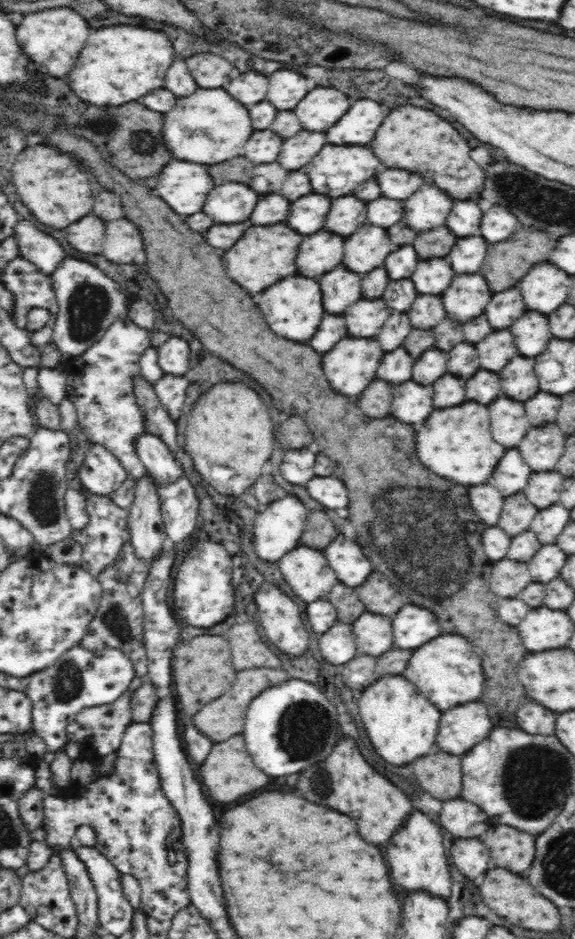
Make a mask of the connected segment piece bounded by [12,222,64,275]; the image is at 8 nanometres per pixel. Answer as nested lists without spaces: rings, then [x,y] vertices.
[[[18,222],[12,237],[16,237],[19,256],[28,259],[45,275],[51,275],[64,260],[62,246],[30,222]]]

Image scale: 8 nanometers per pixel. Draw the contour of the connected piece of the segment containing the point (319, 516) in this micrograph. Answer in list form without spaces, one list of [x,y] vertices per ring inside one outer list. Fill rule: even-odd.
[[[322,508],[320,510],[313,509],[311,512],[312,514],[309,513],[310,521],[305,526],[306,530],[302,533],[302,538],[300,538],[298,544],[312,546],[316,550],[325,550],[336,538],[336,534],[340,532],[336,532],[332,520],[324,514]]]

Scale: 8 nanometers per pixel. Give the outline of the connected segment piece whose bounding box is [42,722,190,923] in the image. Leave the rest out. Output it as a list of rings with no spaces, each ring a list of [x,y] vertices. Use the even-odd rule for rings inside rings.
[[[134,723],[126,729],[119,750],[116,751],[116,766],[112,776],[100,775],[100,780],[90,784],[82,796],[64,798],[63,796],[46,796],[43,800],[43,829],[45,844],[54,852],[68,849],[75,830],[80,825],[88,825],[94,829],[96,848],[119,870],[120,873],[131,874],[138,879],[141,886],[141,906],[148,917],[160,922],[170,922],[175,914],[190,904],[188,890],[188,857],[182,840],[181,820],[172,807],[168,797],[164,795],[160,775],[154,762],[152,750],[152,725],[150,723]]]

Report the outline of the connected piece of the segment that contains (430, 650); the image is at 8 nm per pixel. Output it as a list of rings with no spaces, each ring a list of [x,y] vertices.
[[[458,634],[438,636],[432,642],[420,646],[404,672],[404,676],[438,708],[448,710],[464,702],[478,700],[484,690],[484,672],[480,658],[470,650],[470,642]]]

